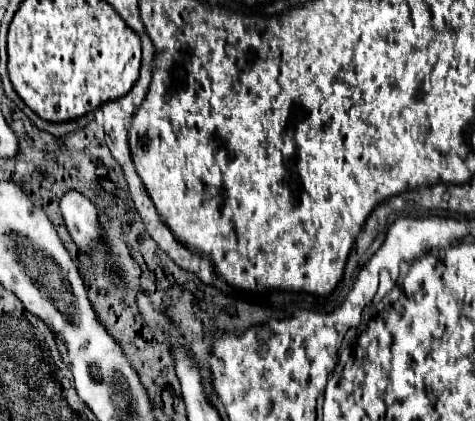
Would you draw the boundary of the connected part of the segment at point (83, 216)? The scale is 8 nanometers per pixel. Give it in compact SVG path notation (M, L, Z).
M66 190L60 198L60 210L72 240L78 244L80 250L90 254L100 242L96 206L78 190Z

